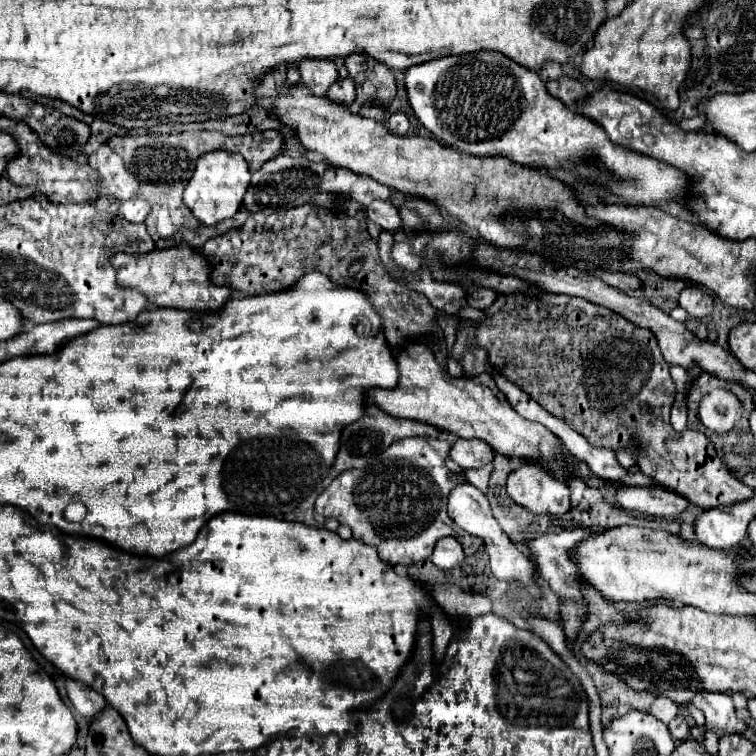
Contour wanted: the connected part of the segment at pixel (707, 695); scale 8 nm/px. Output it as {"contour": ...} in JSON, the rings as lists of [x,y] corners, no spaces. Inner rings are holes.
{"contour":[[[697,692],[691,700],[693,706],[703,710],[705,714],[705,728],[713,730],[717,736],[727,734],[743,734],[747,724],[735,716],[733,700],[729,694],[715,694],[715,692]]]}

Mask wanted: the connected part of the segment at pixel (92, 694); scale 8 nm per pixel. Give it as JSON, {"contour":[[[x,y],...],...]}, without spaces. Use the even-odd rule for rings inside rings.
{"contour":[[[67,680],[67,696],[71,700],[71,704],[75,706],[75,710],[87,720],[95,720],[95,716],[99,716],[99,712],[103,712],[103,708],[107,708],[107,702],[103,696],[99,696],[99,692],[95,692],[93,688],[77,682],[77,680]]]}

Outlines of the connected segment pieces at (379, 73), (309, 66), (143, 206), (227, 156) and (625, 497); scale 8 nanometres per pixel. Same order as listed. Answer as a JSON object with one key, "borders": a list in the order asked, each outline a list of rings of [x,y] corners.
{"borders":[[[[345,56],[349,78],[357,86],[357,104],[369,104],[377,100],[381,106],[389,106],[397,94],[397,84],[391,68],[371,60],[369,56]]],[[[303,60],[299,62],[301,84],[315,94],[325,96],[329,86],[337,80],[337,66],[333,60]]],[[[141,198],[121,202],[121,206],[119,206],[119,216],[129,222],[143,222],[147,212],[149,212],[149,204]]],[[[225,150],[207,152],[207,154],[199,156],[195,172],[185,186],[183,200],[201,224],[213,226],[225,218],[231,218],[241,208],[249,182],[251,182],[249,164],[241,154],[233,154],[233,152],[225,152]]],[[[621,486],[617,502],[627,512],[643,512],[651,516],[679,516],[689,508],[685,496],[657,486]]]]}

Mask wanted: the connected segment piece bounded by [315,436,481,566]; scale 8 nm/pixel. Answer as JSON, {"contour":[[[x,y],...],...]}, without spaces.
{"contour":[[[403,438],[383,452],[379,464],[365,470],[339,474],[329,488],[317,498],[315,512],[319,518],[337,518],[347,524],[353,538],[377,546],[381,558],[395,566],[411,566],[431,556],[435,544],[443,536],[453,536],[461,542],[467,554],[475,554],[481,546],[479,538],[455,528],[447,516],[449,492],[465,482],[445,466],[445,456],[451,444],[441,438]]]}

